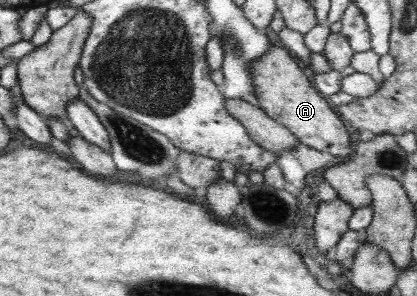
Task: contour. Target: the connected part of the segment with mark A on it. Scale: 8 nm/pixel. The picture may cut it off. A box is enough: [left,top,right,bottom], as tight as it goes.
[250,43,352,159]

